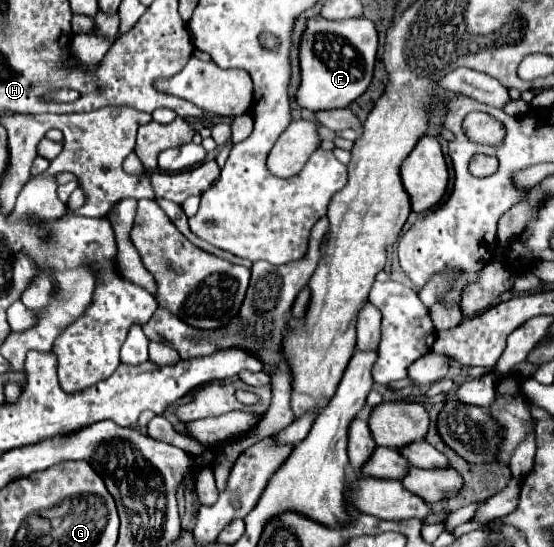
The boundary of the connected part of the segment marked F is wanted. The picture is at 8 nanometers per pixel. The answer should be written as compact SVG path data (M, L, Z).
M309 17L299 43L301 81L295 101L309 111L341 109L355 101L371 83L377 53L375 25L365 17L329 21L323 17Z

